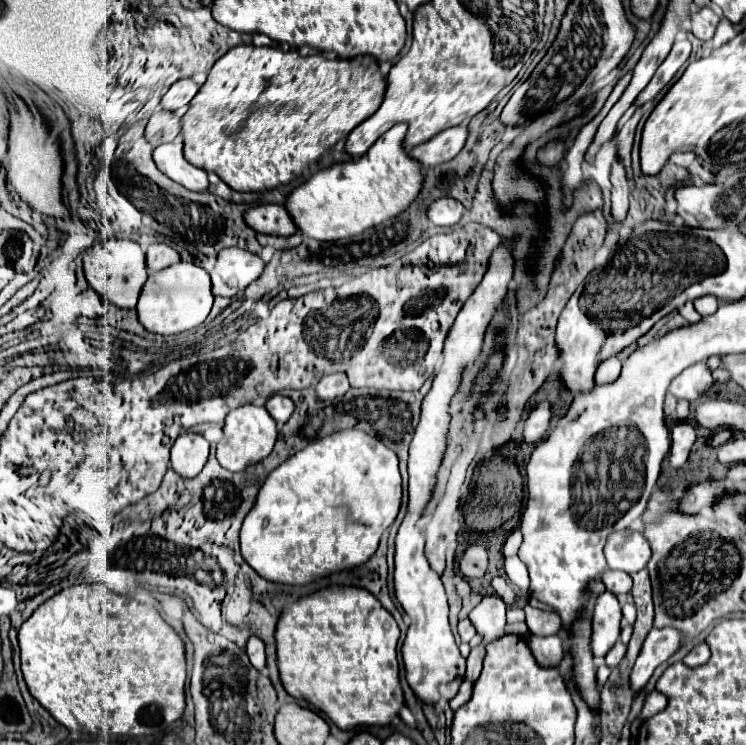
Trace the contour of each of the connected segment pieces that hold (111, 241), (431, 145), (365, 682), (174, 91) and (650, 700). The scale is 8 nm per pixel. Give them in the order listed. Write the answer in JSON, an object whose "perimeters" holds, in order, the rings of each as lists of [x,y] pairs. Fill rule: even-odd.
{"perimeters":[[[[108,237],[100,247],[92,249],[90,253],[84,253],[84,273],[90,275],[92,289],[96,289],[104,299],[122,309],[136,307],[140,289],[148,277],[140,245],[130,239],[116,239],[116,237]]],[[[458,125],[458,129],[446,129],[446,133],[438,133],[434,141],[426,141],[426,145],[418,145],[408,151],[412,159],[416,159],[422,169],[436,167],[440,163],[446,163],[458,155],[458,151],[464,147],[464,141],[468,137],[468,129],[464,125]]],[[[328,585],[286,605],[282,617],[278,619],[276,649],[280,681],[292,697],[304,699],[312,707],[320,709],[340,729],[388,725],[392,715],[398,715],[404,705],[404,695],[398,681],[398,637],[398,623],[370,591],[354,585]]],[[[178,79],[170,89],[168,93],[162,97],[160,105],[168,111],[176,111],[178,107],[186,105],[194,95],[198,93],[198,85],[192,81],[192,79]]],[[[652,691],[649,693],[643,708],[640,713],[640,718],[643,720],[649,719],[650,717],[658,714],[660,711],[663,711],[668,704],[668,700],[665,695],[662,695],[658,691]]]]}

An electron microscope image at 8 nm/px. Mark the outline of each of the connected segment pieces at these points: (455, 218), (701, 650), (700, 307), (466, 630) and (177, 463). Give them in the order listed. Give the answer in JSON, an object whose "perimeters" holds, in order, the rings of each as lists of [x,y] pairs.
{"perimeters":[[[[442,197],[442,199],[434,201],[428,209],[430,221],[434,225],[446,225],[446,227],[456,225],[460,221],[462,213],[464,213],[464,205],[452,197]]],[[[700,643],[684,657],[684,663],[688,667],[698,667],[698,665],[706,663],[708,659],[710,659],[710,647],[708,647],[708,643]]],[[[704,295],[704,297],[700,297],[700,299],[694,301],[694,307],[696,307],[696,311],[698,311],[702,317],[712,315],[712,313],[718,309],[718,299],[716,299],[716,297],[710,297],[710,295]]],[[[464,619],[458,623],[458,632],[462,643],[469,643],[476,635],[476,630],[469,619]]],[[[184,433],[172,447],[172,469],[182,477],[196,477],[208,459],[208,441],[198,433]]]]}

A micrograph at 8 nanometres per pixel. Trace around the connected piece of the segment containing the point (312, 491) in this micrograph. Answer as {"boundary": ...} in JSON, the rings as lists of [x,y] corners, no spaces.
{"boundary":[[[360,429],[336,431],[306,445],[268,475],[240,531],[242,555],[248,565],[268,581],[306,585],[318,577],[362,565],[370,559],[378,549],[382,533],[398,517],[400,503],[402,479],[396,453],[378,441],[378,437]]]}

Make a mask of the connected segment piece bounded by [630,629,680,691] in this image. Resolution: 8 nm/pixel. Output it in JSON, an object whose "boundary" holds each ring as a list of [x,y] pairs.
{"boundary":[[[652,629],[630,673],[632,691],[640,691],[652,677],[654,669],[662,665],[668,657],[672,657],[678,651],[678,647],[680,637],[678,633],[674,633],[674,629]]]}

